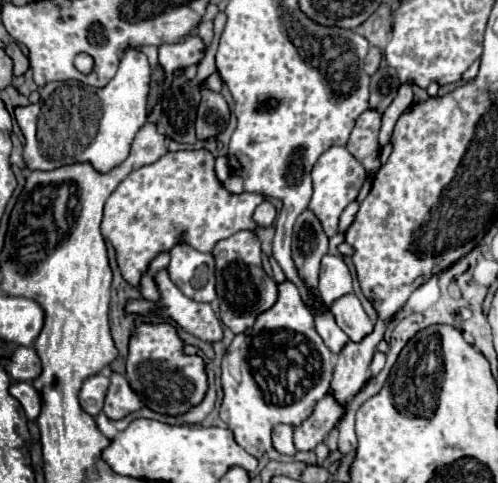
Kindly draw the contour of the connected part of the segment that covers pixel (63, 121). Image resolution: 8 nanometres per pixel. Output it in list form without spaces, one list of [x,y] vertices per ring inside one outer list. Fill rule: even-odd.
[[[128,48],[116,76],[104,88],[50,82],[40,90],[40,102],[16,108],[16,120],[26,138],[24,162],[30,170],[54,170],[64,164],[90,162],[98,172],[108,172],[126,160],[136,132],[146,124],[146,98],[151,69],[148,58]]]

